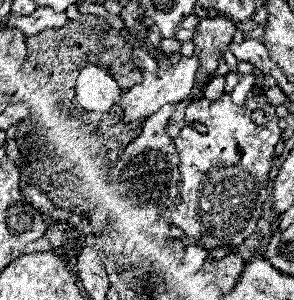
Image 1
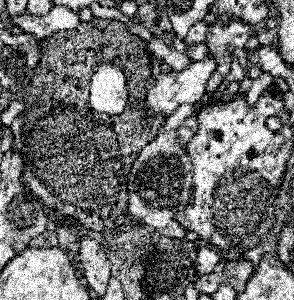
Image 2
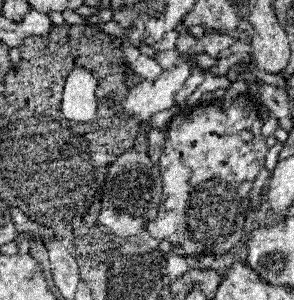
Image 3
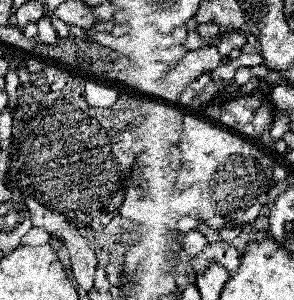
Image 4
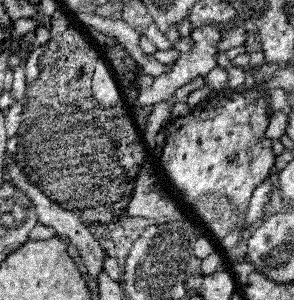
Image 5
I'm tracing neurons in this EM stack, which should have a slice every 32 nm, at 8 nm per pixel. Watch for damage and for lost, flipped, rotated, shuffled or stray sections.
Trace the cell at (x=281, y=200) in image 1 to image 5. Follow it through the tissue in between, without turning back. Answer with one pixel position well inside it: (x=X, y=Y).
(x=293, y=179)

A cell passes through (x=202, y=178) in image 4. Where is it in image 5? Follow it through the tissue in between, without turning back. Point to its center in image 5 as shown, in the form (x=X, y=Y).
(x=211, y=161)

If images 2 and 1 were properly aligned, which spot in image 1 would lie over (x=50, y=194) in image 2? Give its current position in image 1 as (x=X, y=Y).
(x=46, y=200)

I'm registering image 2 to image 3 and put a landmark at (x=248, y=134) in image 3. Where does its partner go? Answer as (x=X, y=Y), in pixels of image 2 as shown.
(x=276, y=123)

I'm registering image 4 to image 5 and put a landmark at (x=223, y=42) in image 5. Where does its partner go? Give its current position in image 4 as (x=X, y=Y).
(x=226, y=42)

